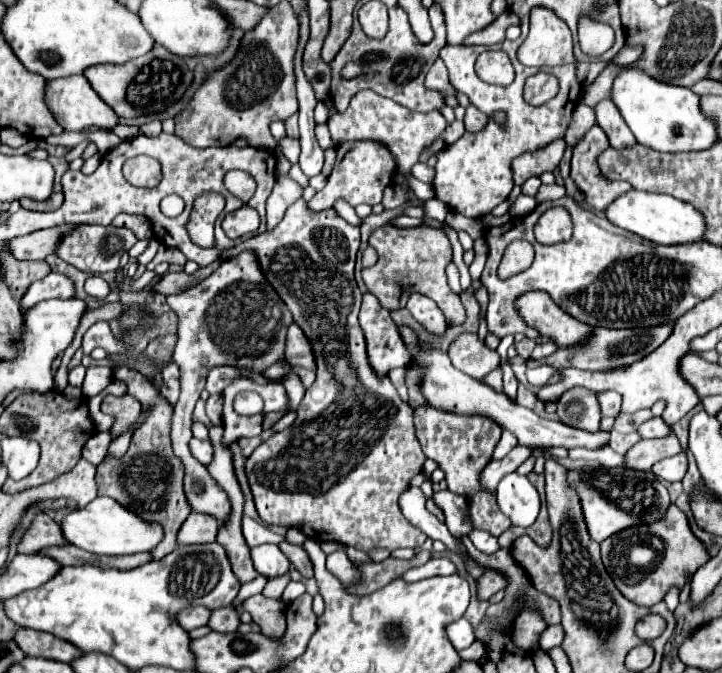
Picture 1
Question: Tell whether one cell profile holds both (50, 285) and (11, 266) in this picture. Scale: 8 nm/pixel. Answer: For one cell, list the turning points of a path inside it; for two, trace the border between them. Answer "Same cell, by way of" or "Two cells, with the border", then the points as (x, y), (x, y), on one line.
Two cells, with the border (20, 301), (23, 299), (24, 293), (27, 293), (27, 290), (30, 289), (31, 284), (36, 283), (36, 281), (42, 280), (51, 272)

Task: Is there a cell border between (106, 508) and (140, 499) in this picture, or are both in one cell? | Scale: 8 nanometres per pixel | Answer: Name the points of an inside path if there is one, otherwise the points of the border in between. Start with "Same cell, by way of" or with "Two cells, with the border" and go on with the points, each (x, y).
Two cells, with the border (99, 496), (108, 496), (116, 500), (129, 512), (139, 516), (141, 520), (159, 525), (163, 532)

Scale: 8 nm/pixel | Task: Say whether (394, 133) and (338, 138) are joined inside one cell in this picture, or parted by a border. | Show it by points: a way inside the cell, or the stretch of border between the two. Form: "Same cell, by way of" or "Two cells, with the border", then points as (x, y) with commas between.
Same cell, by way of (366, 132)

